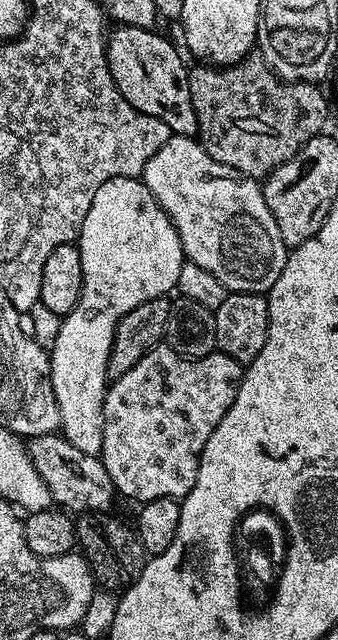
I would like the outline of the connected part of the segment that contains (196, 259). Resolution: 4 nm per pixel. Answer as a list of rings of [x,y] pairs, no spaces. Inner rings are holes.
[[[174,135],[150,155],[142,180],[174,223],[185,258],[202,271],[210,271],[228,293],[267,294],[278,283],[290,246],[282,239],[270,207],[266,207],[257,178],[234,175],[233,169],[204,150],[195,136]]]

